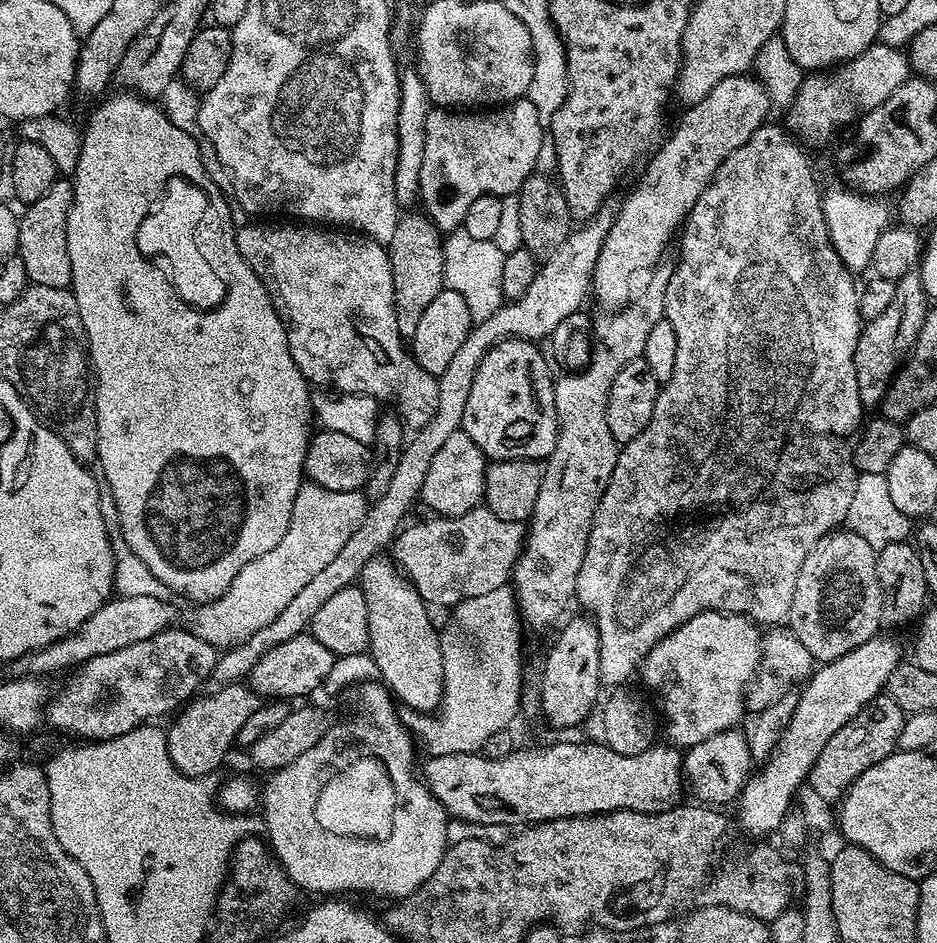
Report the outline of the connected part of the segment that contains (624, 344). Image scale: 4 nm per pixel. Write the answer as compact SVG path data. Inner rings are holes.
M660 266L653 271L642 291L622 309L609 311L604 316L596 316L592 325L592 357L579 372L561 375L554 383L554 406L556 407L556 445L544 464L542 490L538 490L538 502L534 502L531 520L526 524L524 548L512 568L510 587L516 594L516 606L520 610L521 621L532 628L544 628L552 624L564 612L564 607L573 603L578 582L578 570L586 554L594 514L598 502L614 474L618 455L618 442L610 434L610 422L606 422L606 406L610 386L618 378L626 362L634 362L643 357L646 350L646 337L664 314L664 295L672 268Z

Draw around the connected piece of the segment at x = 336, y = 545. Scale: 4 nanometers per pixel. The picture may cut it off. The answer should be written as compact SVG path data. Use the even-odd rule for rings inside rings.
M311 482L301 484L298 498L294 498L290 526L286 526L286 534L282 534L282 542L278 542L278 546L274 546L274 550L266 550L266 554L246 562L246 566L242 566L242 570L238 570L238 578L234 578L234 582L230 582L227 590L216 600L193 607L196 609L188 616L187 631L202 638L202 642L206 642L211 648L227 650L234 644L243 644L255 632L262 630L270 622L274 622L274 618L278 618L278 614L282 614L286 605L296 597L298 590L302 590L302 586L306 586L306 582L310 582L310 578L314 578L314 574L320 573L338 555L338 550L342 550L342 546L346 546L350 534L354 534L354 530L358 530L358 525L362 523L362 518L369 505L369 501L364 500L364 495L363 491L335 492Z

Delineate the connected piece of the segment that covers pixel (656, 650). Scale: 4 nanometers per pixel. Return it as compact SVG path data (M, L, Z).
M699 612L666 634L644 655L638 676L660 699L664 711L664 724L673 745L687 750L698 742L710 738L727 728L735 728L741 722L740 715L746 712L746 689L752 683L756 669L760 667L761 629L756 621L733 612Z

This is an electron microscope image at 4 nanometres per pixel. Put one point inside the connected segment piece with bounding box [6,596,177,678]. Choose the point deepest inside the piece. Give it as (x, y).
(122, 621)

